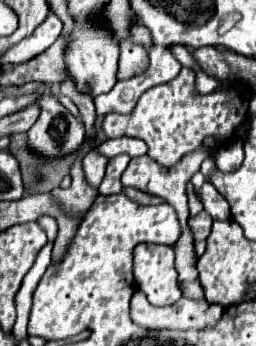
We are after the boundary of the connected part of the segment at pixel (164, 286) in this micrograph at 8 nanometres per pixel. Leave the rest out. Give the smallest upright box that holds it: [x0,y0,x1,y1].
[133,244,181,306]

